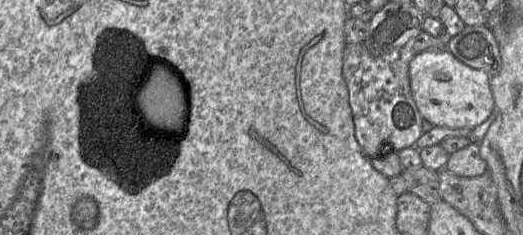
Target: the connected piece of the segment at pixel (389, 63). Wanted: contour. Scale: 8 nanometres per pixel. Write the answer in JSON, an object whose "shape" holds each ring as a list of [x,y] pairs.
{"shape":[[[363,42],[345,46],[342,73],[348,88],[355,137],[370,158],[382,155],[383,151],[399,152],[416,147],[424,133],[423,117],[414,101],[409,76],[409,64],[417,54],[409,44],[378,57],[370,55]]]}

